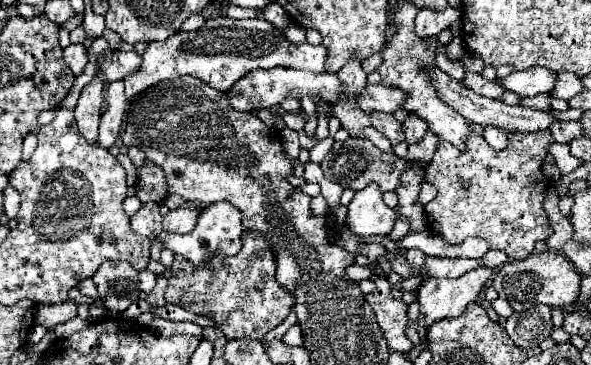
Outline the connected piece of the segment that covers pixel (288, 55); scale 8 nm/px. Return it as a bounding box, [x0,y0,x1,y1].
[124,16,326,98]

